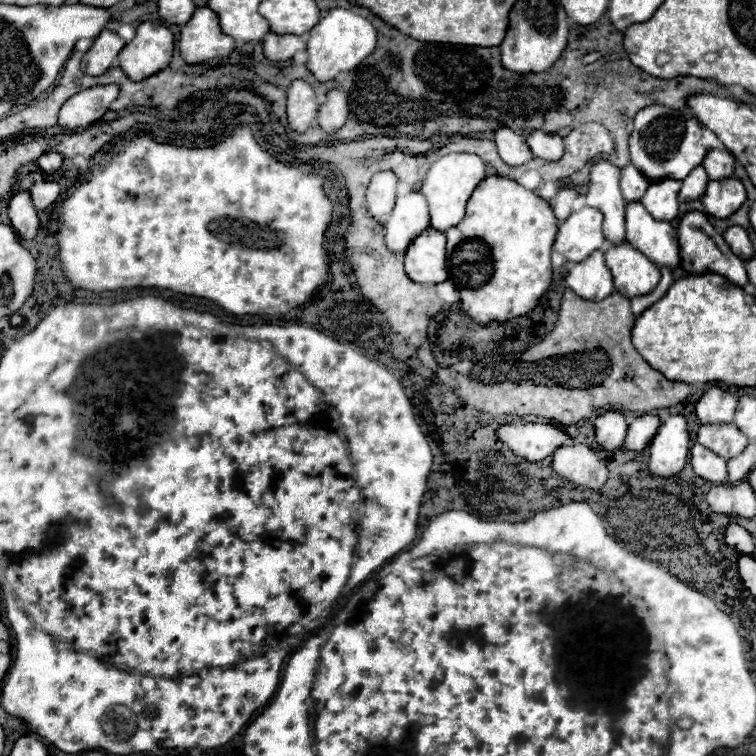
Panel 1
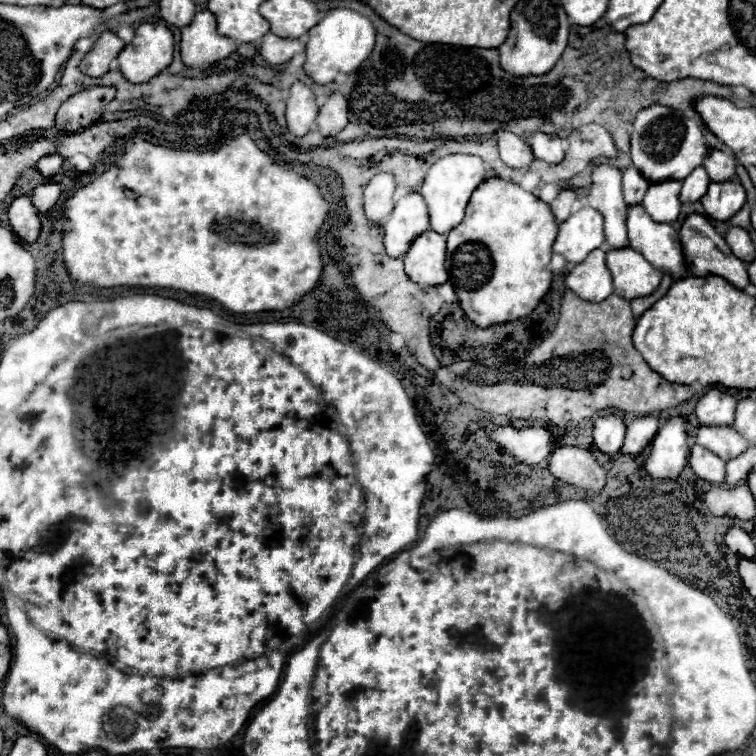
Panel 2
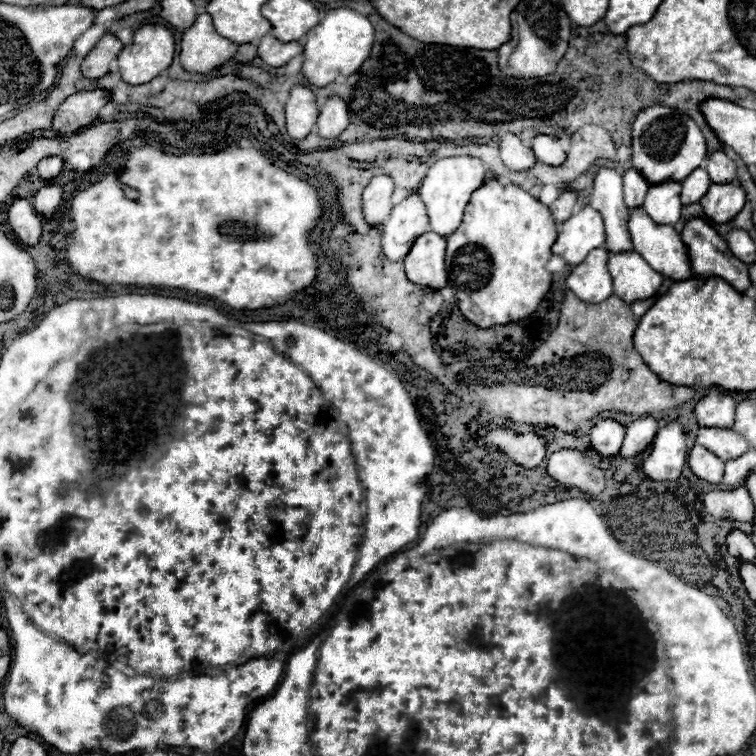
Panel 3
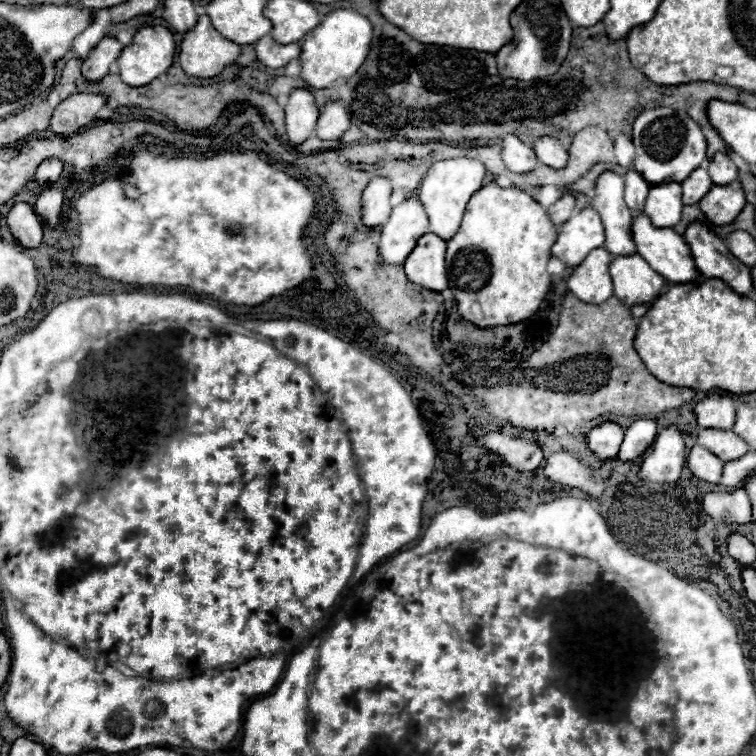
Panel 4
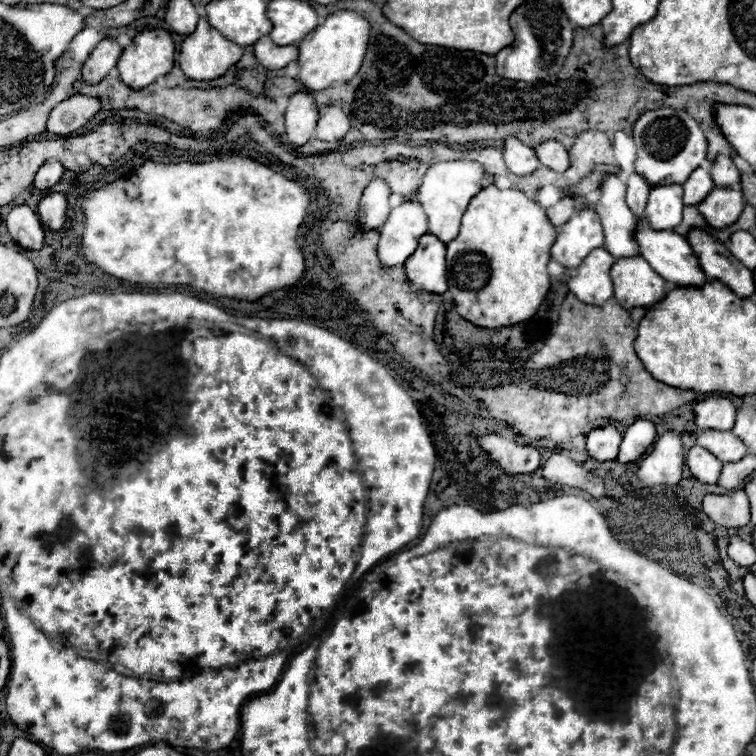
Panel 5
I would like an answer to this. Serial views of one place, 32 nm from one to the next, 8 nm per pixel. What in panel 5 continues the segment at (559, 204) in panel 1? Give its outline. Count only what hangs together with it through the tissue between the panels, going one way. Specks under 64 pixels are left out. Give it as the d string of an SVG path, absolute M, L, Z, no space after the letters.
M570 196L562 198L556 206L552 206L552 208L546 210L546 216L548 216L548 220L550 220L554 226L566 224L566 222L572 218L572 214L574 214L574 200L572 200Z

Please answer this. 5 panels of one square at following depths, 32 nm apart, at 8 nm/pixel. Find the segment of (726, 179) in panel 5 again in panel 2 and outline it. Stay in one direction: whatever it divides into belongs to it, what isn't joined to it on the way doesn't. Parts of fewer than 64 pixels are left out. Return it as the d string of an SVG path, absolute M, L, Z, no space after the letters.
M712 150L704 160L704 168L712 182L732 180L736 176L736 160L722 150Z

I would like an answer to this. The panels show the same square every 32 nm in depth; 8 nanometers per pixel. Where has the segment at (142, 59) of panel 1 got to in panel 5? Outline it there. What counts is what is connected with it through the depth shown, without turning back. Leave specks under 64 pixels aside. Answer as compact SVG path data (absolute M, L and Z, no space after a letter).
M142 30L118 58L118 72L126 86L142 90L174 68L174 40L166 30Z

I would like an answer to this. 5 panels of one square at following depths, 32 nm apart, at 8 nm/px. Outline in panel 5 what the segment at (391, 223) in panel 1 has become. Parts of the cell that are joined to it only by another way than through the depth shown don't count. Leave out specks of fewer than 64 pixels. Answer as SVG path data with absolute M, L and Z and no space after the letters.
M418 202L394 208L380 228L378 260L386 268L400 268L416 252L418 240L428 232L428 218Z

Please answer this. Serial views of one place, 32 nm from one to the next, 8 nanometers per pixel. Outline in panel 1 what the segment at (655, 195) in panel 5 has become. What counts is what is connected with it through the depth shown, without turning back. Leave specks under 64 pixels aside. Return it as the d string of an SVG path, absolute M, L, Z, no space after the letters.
M672 178L656 180L648 186L640 202L646 208L646 212L656 220L672 222L678 216L678 208L680 208L678 192L680 192L680 180L672 180Z

